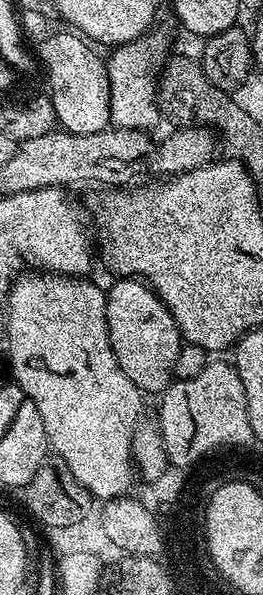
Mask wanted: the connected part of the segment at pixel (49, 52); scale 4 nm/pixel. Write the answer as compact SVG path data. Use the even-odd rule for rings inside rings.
M80 33L53 34L41 46L40 69L49 77L47 97L53 103L60 129L73 134L90 134L110 125L111 88L105 58L97 55Z

